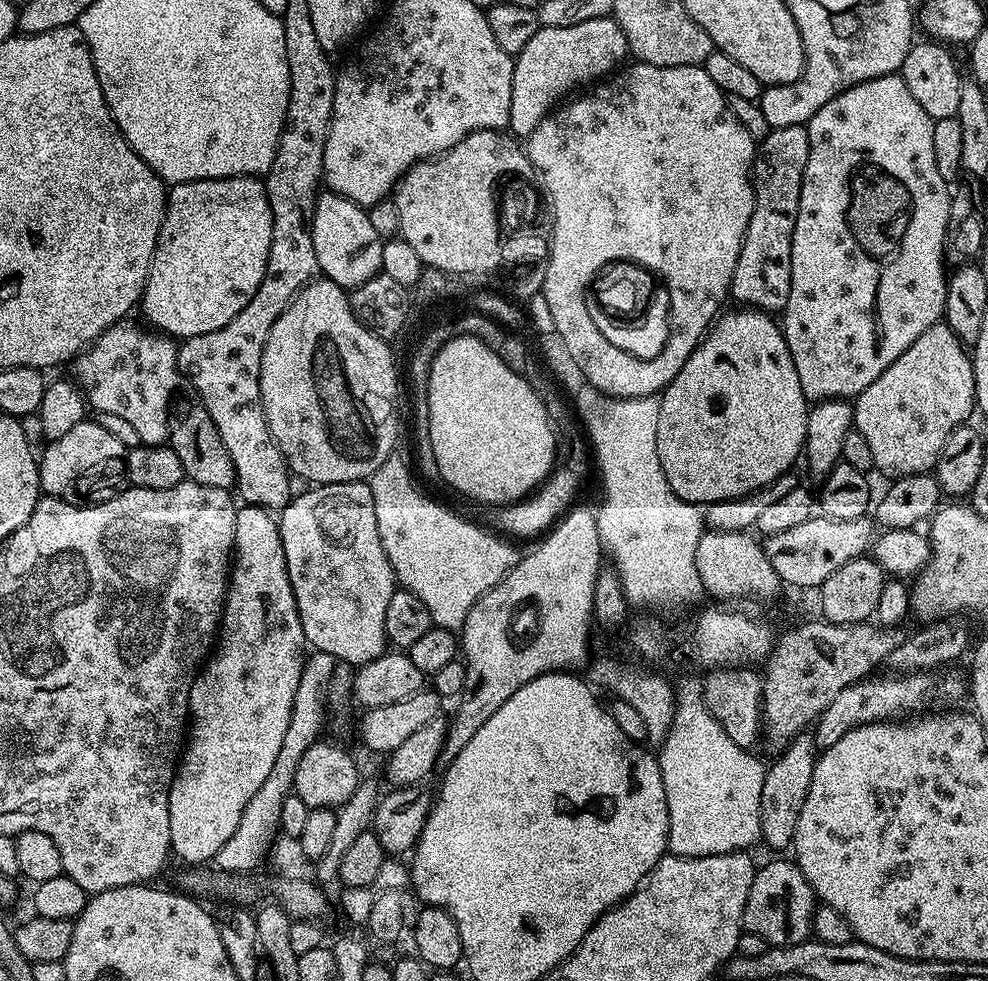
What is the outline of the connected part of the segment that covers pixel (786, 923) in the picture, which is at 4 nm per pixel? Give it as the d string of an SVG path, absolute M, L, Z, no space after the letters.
M791 859L760 864L744 907L743 931L758 934L770 946L797 944L812 936L812 919L818 901L816 891L806 882L802 870Z

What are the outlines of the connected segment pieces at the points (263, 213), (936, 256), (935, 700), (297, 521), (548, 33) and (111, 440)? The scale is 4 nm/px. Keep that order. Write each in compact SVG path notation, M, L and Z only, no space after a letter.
M231 176L221 180L199 180L198 182L173 184L167 189L167 194L168 204L164 208L164 221L160 227L156 249L152 255L148 281L144 287L142 309L144 308L145 318L149 320L147 323L155 331L183 342L198 334L210 334L210 330L222 330L222 326L226 326L226 322L230 322L230 318L234 318L234 314L238 314L238 310L242 310L242 306L246 306L246 302L250 302L250 298L254 298L254 290L258 290L258 286L262 286L262 278L266 274L266 262L270 258L272 211L264 189L264 181L255 176Z
M898 74L879 76L856 84L850 90L830 98L807 122L810 138L810 154L806 158L806 170L802 178L802 194L798 202L798 222L794 222L794 238L790 254L790 298L782 313L782 331L786 346L794 358L798 370L798 382L802 382L802 394L809 402L822 400L848 400L862 394L886 366L890 366L927 330L944 315L949 273L944 272L944 246L948 239L948 219L951 214L953 193L948 192L949 181L938 174L934 162L934 126L936 121L910 94L910 86Z
M931 671L926 672L910 672L907 674L887 674L888 676L880 676L881 674L873 674L865 679L859 680L857 684L851 684L850 686L846 686L842 690L842 694L838 694L838 698L834 698L834 702L830 702L830 706L826 706L826 710L824 713L820 715L820 719L816 721L814 725L814 735L816 737L816 743L819 745L821 749L829 748L830 746L834 746L834 742L838 742L838 738L842 738L842 734L846 734L850 730L854 730L858 726L862 726L863 724L873 724L874 722L878 722L879 720L895 720L897 722L903 721L905 718L915 717L917 714L927 713L929 710L935 709L932 708L935 704L952 704L956 699L959 698L960 695L965 695L966 688L960 685L960 680L956 676L936 676L940 674L933 674Z
M355 480L345 484L321 484L309 487L307 490L309 492L304 492L301 496L299 494L293 495L278 516L282 550L286 554L286 570L290 578L290 586L294 590L294 602L298 610L298 618L302 622L302 634L309 649L330 654L344 666L361 666L374 661L384 654L389 647L386 638L386 606L390 606L390 598L398 590L396 575L392 573L392 567L386 558L386 550L382 546L382 538L378 534L378 518L374 514L372 486L371 483Z
M611 16L590 18L590 22L578 22L578 26L541 26L514 58L508 119L511 135L527 138L545 116L569 95L567 92L575 84L584 84L587 80L596 82L607 77L625 63L624 56L628 55L626 34L622 34L622 26L618 26Z
M86 418L78 426L66 430L62 438L51 441L47 445L44 457L39 457L40 466L40 487L49 496L55 496L57 500L65 500L71 504L101 504L114 495L113 489L108 488L76 488L76 483L83 476L92 476L99 468L107 464L119 465L125 459L126 449L110 430L106 430L97 424L95 419Z

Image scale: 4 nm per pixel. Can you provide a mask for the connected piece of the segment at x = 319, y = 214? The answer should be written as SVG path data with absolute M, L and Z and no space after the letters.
M327 190L317 195L312 211L312 241L319 271L342 289L354 289L362 282L381 275L384 240L378 230L374 230L367 211L350 202L350 198Z

